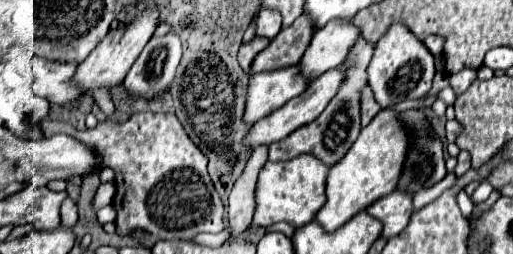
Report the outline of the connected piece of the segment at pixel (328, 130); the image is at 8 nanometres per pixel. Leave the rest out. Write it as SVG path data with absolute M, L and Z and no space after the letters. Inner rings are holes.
M359 35L357 43L351 47L351 53L347 53L343 61L345 79L343 79L343 85L339 87L339 93L327 103L327 107L315 121L295 129L283 141L273 143L269 147L271 161L287 161L303 153L313 153L325 165L333 165L349 151L349 147L353 145L353 141L361 131L361 89L367 87L367 65L371 61L371 55L373 55L373 45L367 45L367 41L363 41L363 37Z

